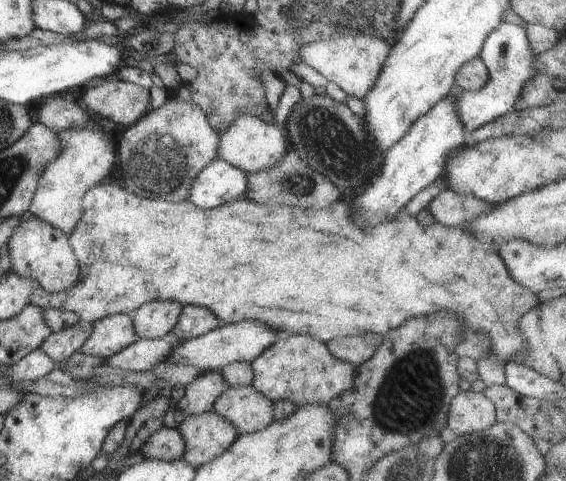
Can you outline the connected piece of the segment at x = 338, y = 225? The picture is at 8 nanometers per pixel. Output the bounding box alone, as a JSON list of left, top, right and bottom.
[29,183,540,363]

